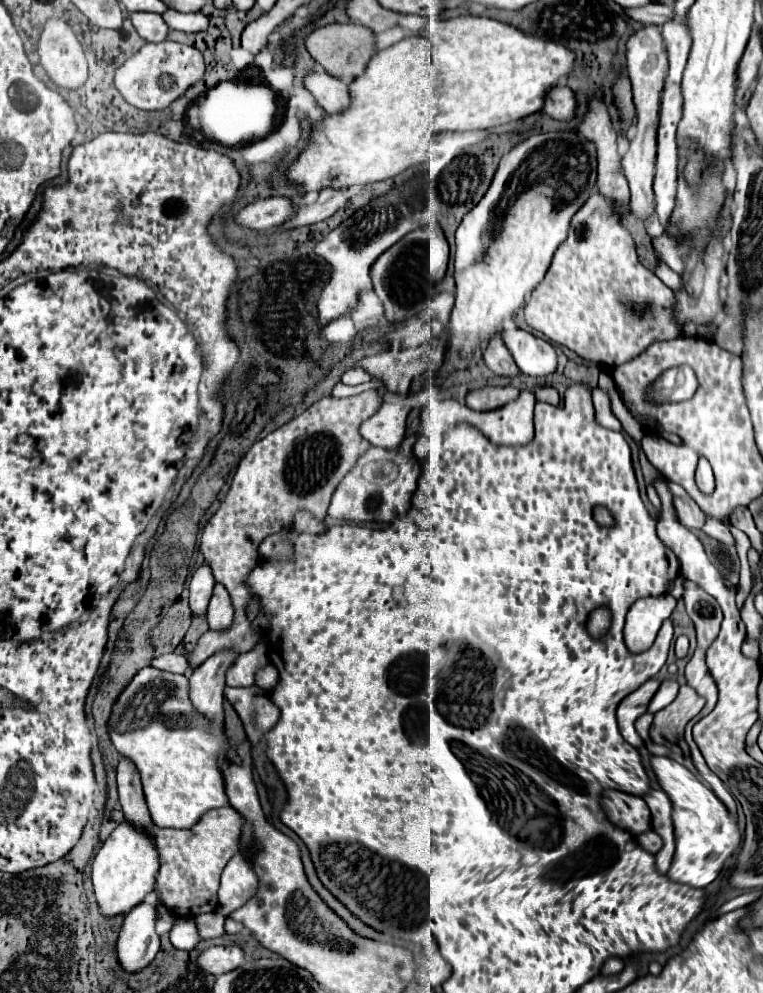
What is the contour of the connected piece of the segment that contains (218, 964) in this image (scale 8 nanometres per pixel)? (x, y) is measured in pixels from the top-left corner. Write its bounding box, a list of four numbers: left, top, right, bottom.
[196,945,244,977]

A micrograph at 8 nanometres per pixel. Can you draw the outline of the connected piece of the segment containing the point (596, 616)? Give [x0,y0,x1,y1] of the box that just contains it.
[588,609,610,637]

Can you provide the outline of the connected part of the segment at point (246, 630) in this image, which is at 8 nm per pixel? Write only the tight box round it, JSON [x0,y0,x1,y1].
[184,390,378,677]

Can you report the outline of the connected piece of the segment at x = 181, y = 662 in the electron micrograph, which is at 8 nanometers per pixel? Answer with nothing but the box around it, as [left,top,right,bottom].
[150,653,188,673]

